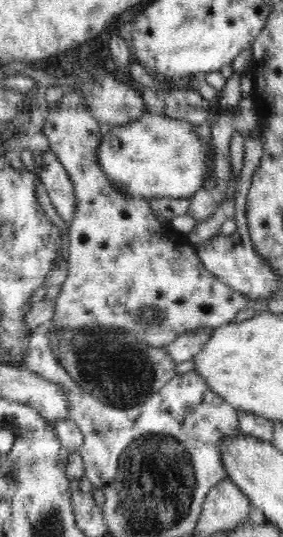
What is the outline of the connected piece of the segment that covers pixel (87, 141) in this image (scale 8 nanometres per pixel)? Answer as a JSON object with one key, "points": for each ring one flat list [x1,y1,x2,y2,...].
{"points":[[70,87,66,88,57,107,47,110,46,121,41,130,48,138,51,152,57,156,65,167,65,172,71,177,73,191,77,197,77,210,73,220,69,222,66,279,61,284,61,294,53,299,55,310,49,330,49,344,52,350,57,352,61,343,67,346,79,329,113,328,133,335,137,341,149,347,164,348,176,338,195,329,216,329,231,322,240,310,251,306,251,300,242,292,221,282,201,265,195,246,188,242,188,235,178,233,171,226,169,230,157,228,159,221,155,219,148,199,133,196,131,192,117,188,107,178,96,162,102,139,99,126,99,119,89,113,89,105,83,93]]}

